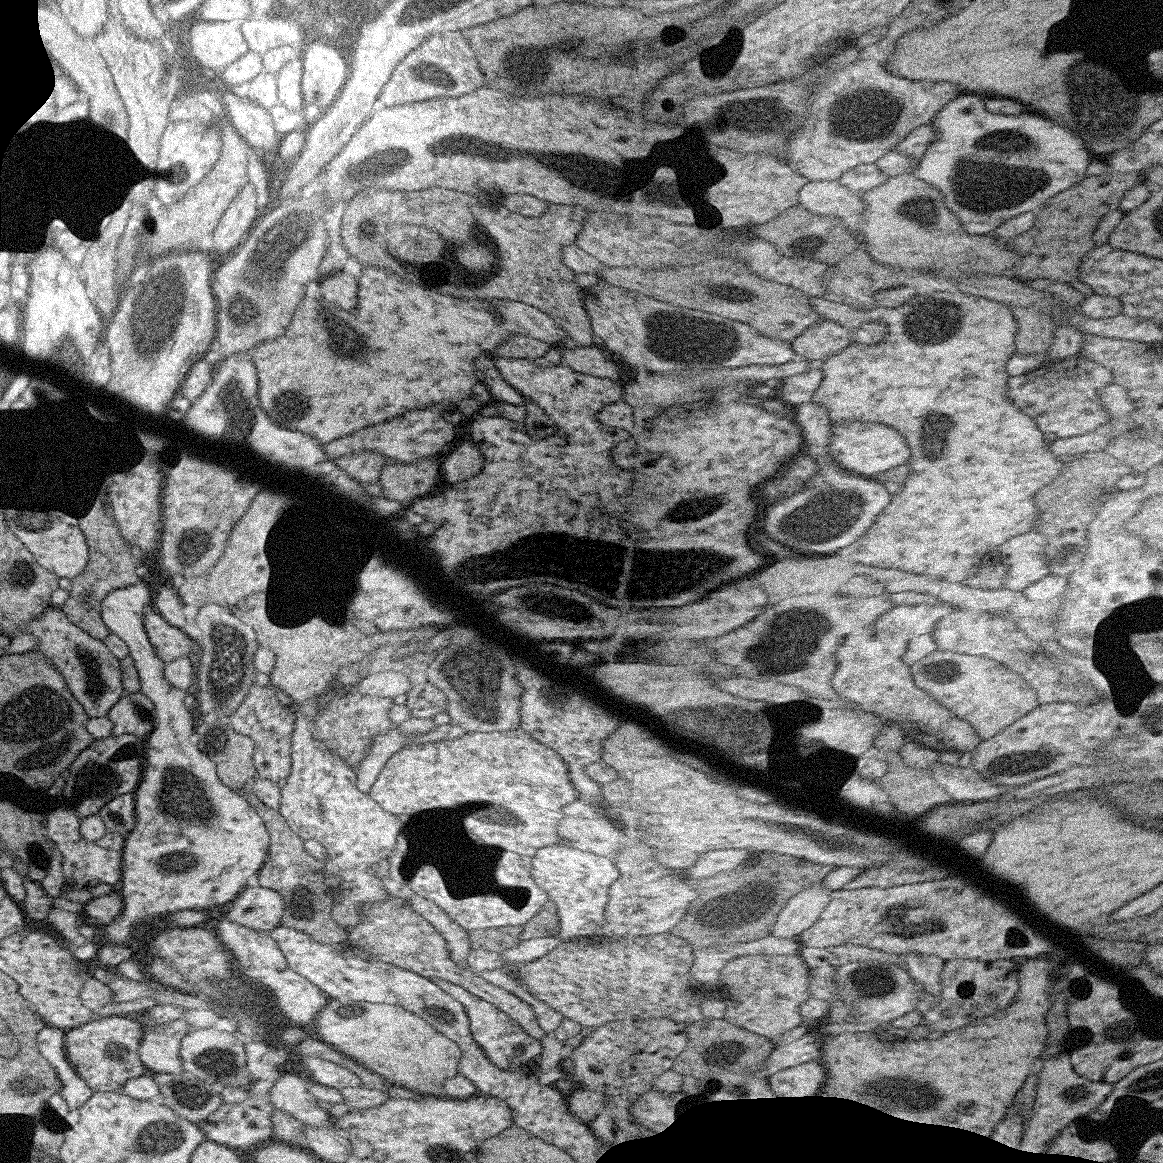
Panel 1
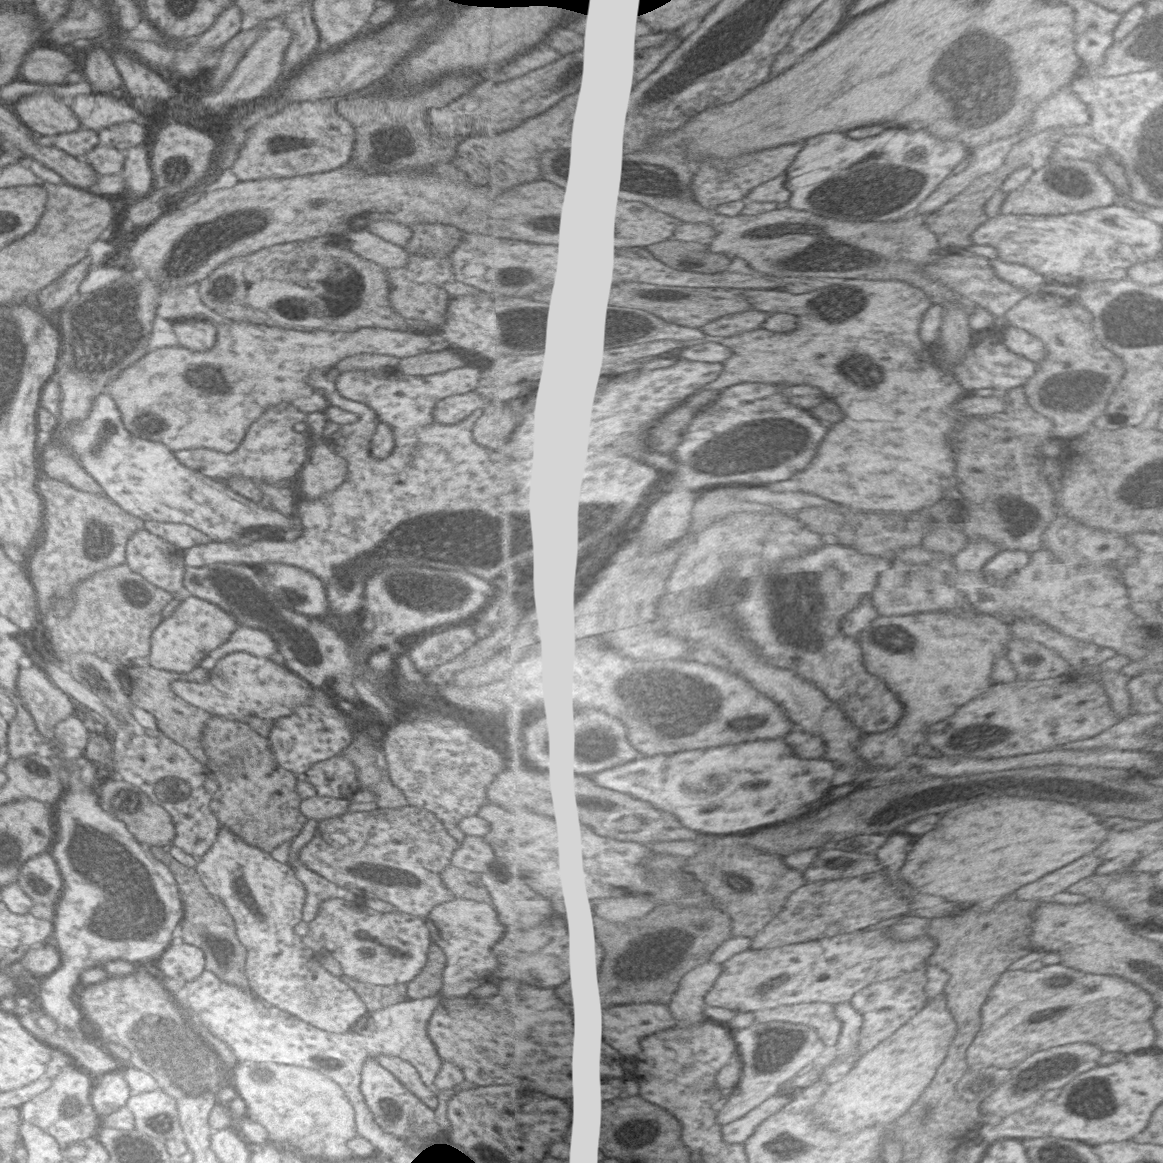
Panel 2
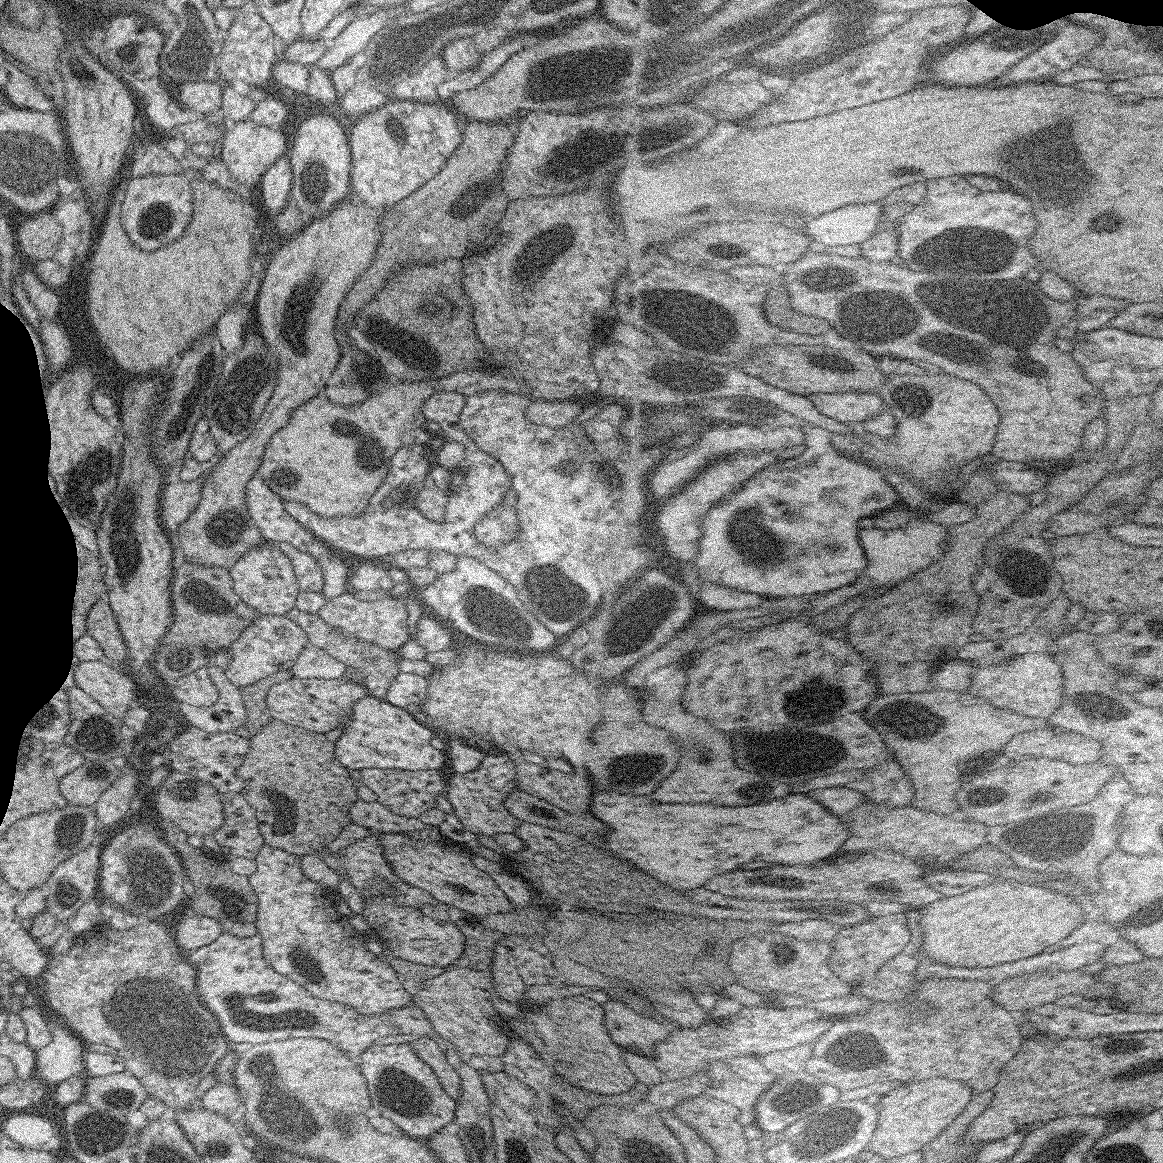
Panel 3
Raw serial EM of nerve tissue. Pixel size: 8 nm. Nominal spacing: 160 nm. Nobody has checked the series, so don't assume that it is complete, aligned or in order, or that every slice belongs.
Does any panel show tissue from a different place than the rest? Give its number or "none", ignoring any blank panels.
none

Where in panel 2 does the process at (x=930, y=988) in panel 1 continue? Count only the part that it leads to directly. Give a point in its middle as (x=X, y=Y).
(x=848, y=1057)

